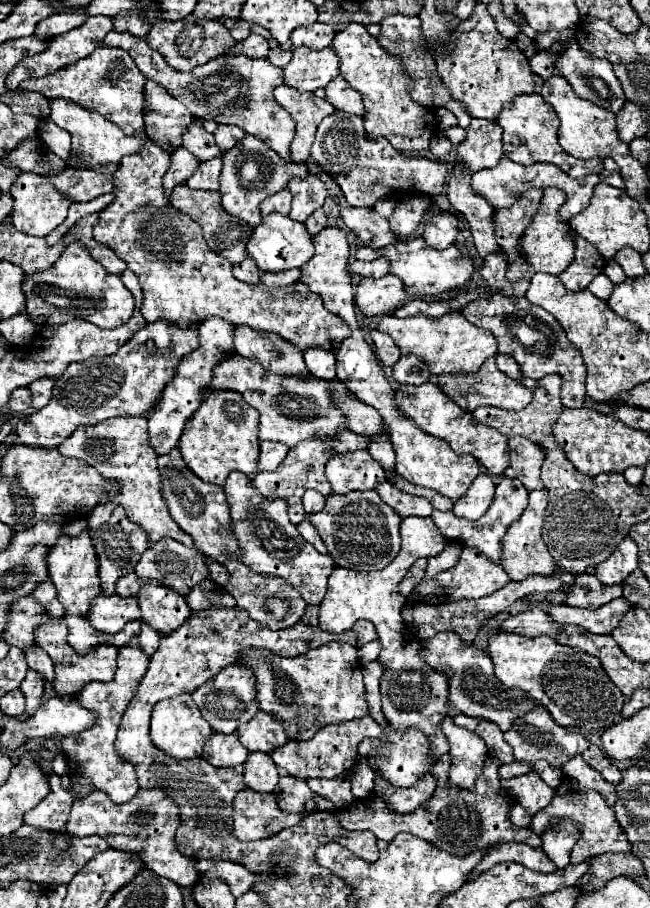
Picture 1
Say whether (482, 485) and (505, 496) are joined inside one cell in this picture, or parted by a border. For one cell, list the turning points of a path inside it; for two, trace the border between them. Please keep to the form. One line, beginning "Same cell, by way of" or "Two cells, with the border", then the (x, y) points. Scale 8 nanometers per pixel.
Two cells, with the border (450, 509), (456, 517), (466, 518), (470, 521), (479, 520), (481, 516), (487, 513), (487, 510), (489, 510), (493, 503), (496, 482)

